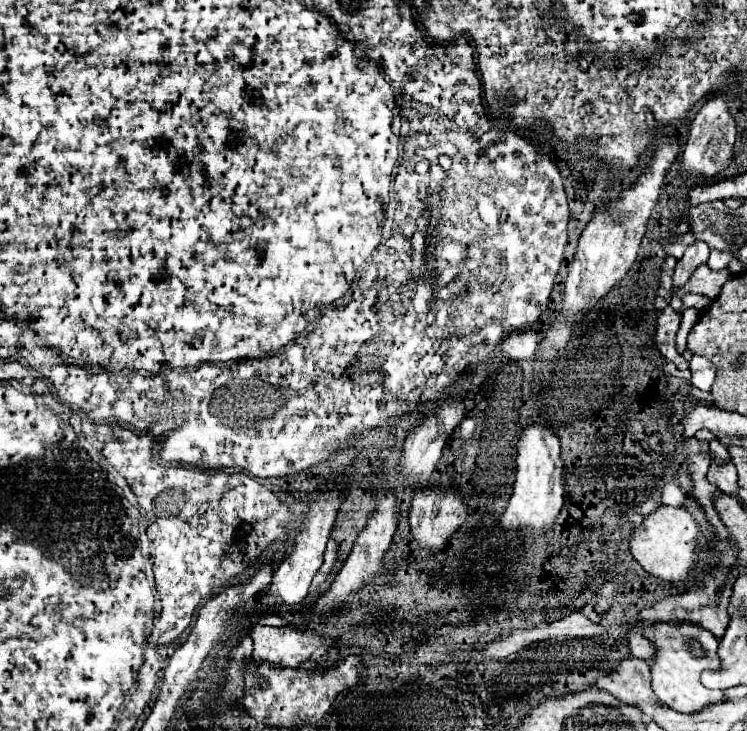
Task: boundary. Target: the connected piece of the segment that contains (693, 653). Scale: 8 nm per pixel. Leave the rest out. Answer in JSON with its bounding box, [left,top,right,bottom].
[645,623,725,715]

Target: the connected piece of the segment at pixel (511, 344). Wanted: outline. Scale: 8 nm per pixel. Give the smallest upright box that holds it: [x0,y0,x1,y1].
[501,331,539,359]

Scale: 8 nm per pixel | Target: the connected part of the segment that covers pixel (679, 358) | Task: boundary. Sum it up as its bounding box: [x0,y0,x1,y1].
[655,297,687,369]

